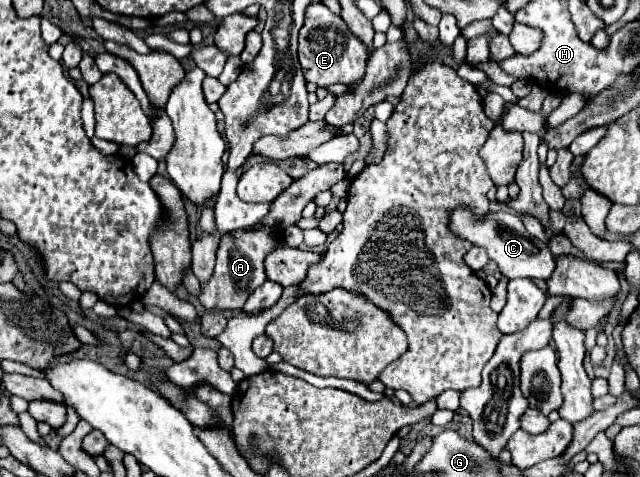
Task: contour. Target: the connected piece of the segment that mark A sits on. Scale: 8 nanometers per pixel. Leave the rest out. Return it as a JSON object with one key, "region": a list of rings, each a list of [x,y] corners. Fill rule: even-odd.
{"region":[[[260,227],[260,229],[236,229],[220,235],[220,247],[216,257],[216,269],[208,283],[202,285],[200,303],[210,311],[226,311],[226,309],[242,309],[250,293],[266,281],[264,273],[264,257],[270,251],[284,247],[276,229]]]}

